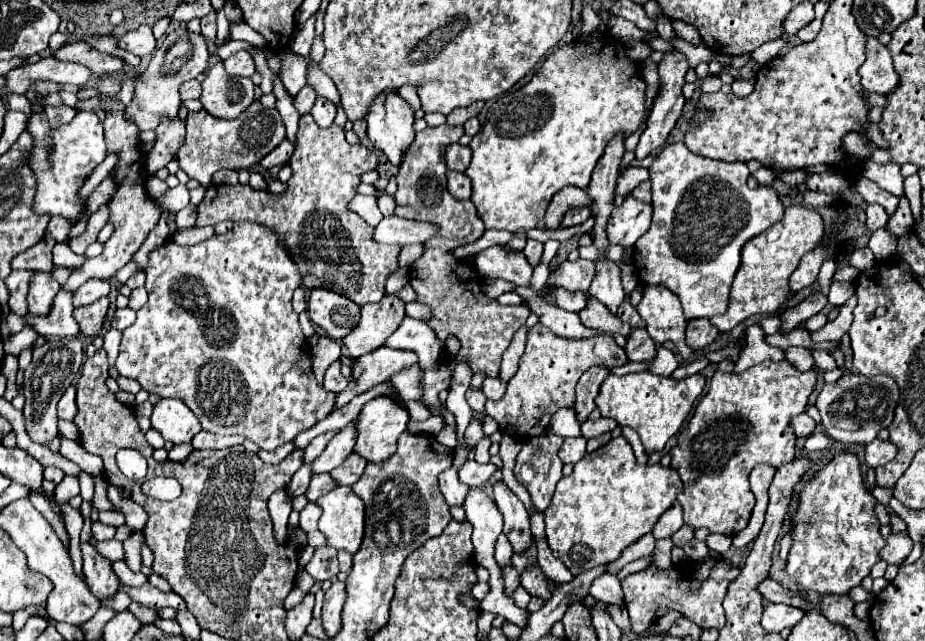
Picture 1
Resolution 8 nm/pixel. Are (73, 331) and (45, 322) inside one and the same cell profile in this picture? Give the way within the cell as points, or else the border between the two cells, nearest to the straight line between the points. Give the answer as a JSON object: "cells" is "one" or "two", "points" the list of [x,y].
{"cells":"one","points":[[72,331]]}

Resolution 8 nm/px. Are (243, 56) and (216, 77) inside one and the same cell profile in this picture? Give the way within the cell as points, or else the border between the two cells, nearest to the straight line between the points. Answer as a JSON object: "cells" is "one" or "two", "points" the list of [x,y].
{"cells":"two","points":[[224,62],[227,75],[232,75],[233,77],[251,78]]}

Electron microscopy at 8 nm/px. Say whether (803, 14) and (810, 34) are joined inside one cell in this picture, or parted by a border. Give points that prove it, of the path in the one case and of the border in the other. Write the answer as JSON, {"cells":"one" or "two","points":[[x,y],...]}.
{"cells":"two","points":[[796,35],[803,27],[810,25],[814,21],[814,18]]}

